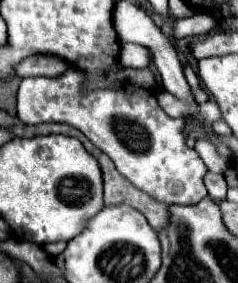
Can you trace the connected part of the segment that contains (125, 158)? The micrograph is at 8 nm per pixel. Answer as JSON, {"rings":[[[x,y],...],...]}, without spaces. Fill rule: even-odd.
{"rings":[[[69,68],[57,78],[23,78],[17,94],[17,116],[25,124],[63,122],[75,126],[115,162],[115,168],[133,186],[157,202],[195,204],[207,196],[203,184],[207,166],[185,144],[185,120],[167,116],[151,90],[87,90],[83,88],[83,74]]]}

